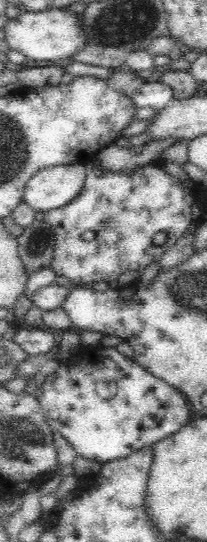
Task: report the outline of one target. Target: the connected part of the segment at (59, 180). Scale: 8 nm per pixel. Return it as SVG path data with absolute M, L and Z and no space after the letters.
M61 164L34 174L25 185L22 202L36 212L52 211L69 204L85 184L87 164Z

